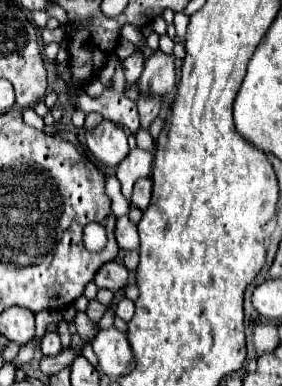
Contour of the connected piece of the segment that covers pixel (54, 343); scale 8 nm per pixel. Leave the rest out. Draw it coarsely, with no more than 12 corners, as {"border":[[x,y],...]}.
{"border":[[47,331],[41,339],[43,355],[57,355],[63,349],[59,335]]}

